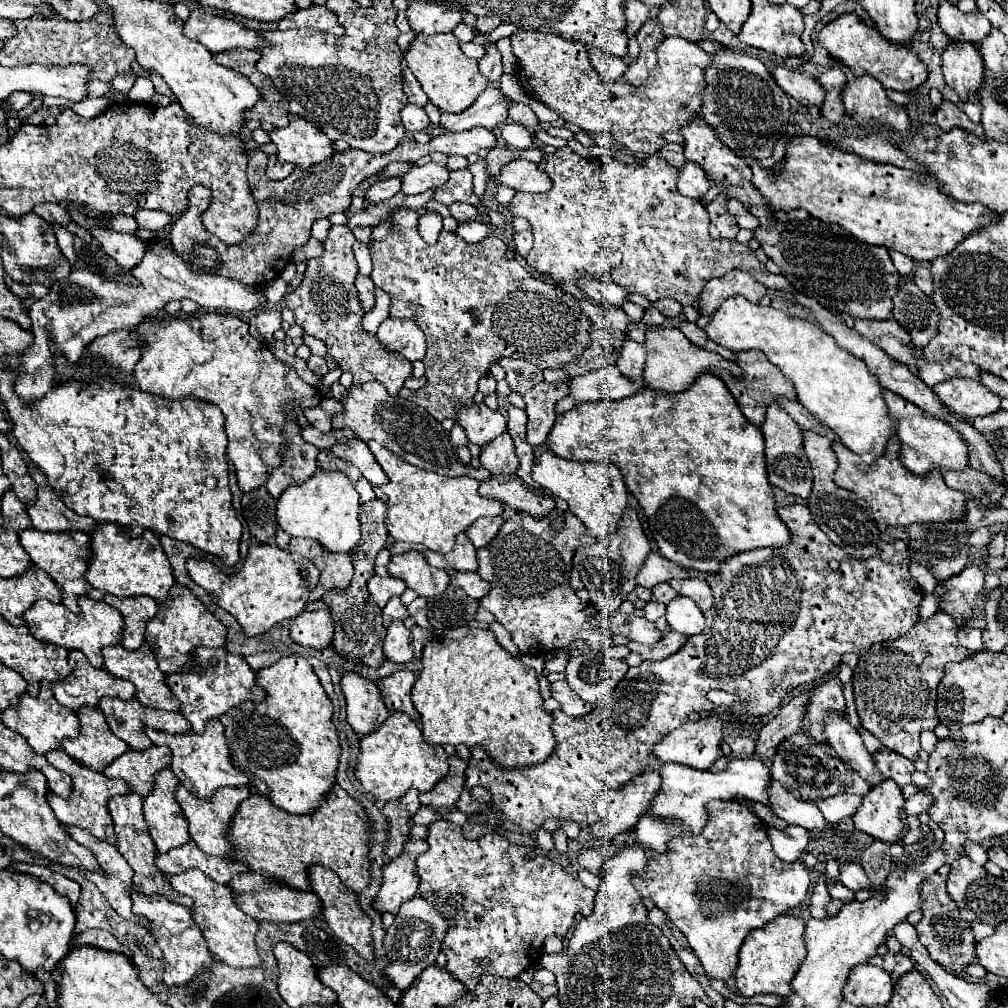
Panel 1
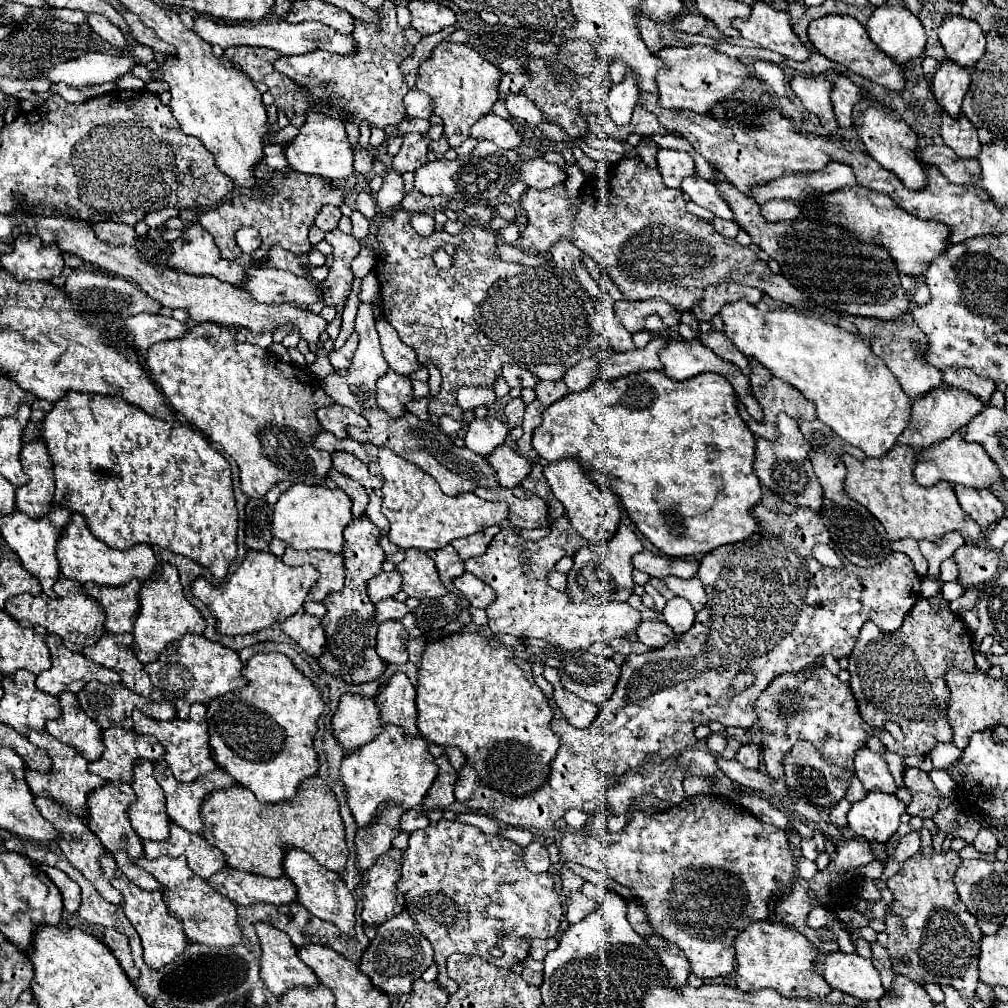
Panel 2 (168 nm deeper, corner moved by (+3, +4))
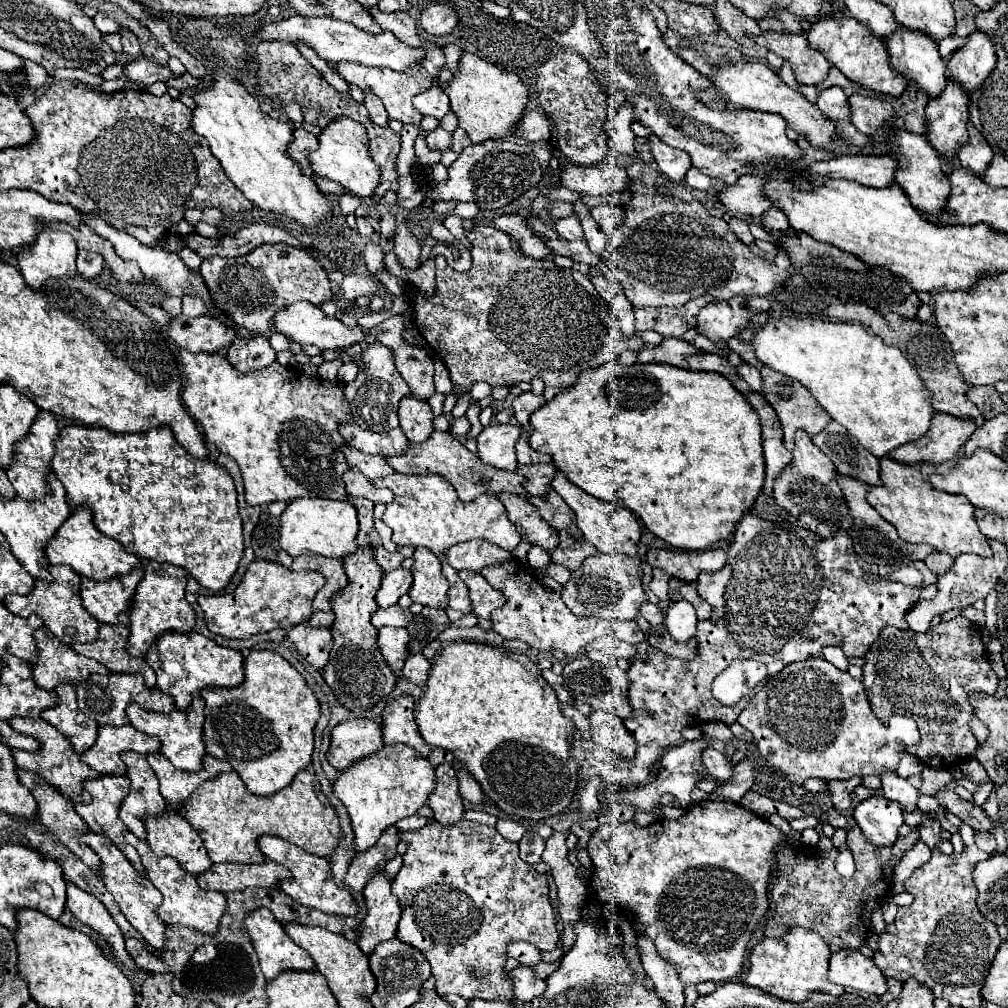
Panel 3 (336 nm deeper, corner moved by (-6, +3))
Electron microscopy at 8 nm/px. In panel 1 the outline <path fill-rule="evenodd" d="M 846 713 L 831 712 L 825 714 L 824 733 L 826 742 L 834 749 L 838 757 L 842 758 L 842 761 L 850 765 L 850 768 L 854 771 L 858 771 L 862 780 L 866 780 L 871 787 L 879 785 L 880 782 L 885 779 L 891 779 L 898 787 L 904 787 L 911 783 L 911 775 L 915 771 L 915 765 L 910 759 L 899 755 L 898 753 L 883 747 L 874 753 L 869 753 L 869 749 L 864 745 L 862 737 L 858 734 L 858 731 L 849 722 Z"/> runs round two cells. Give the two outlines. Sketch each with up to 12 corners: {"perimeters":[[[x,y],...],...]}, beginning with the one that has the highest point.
{"perimeters":[[[825,714],[826,742],[871,787],[884,781],[845,714]],[[883,747],[872,754],[874,766],[898,787],[911,783],[915,765]]]}

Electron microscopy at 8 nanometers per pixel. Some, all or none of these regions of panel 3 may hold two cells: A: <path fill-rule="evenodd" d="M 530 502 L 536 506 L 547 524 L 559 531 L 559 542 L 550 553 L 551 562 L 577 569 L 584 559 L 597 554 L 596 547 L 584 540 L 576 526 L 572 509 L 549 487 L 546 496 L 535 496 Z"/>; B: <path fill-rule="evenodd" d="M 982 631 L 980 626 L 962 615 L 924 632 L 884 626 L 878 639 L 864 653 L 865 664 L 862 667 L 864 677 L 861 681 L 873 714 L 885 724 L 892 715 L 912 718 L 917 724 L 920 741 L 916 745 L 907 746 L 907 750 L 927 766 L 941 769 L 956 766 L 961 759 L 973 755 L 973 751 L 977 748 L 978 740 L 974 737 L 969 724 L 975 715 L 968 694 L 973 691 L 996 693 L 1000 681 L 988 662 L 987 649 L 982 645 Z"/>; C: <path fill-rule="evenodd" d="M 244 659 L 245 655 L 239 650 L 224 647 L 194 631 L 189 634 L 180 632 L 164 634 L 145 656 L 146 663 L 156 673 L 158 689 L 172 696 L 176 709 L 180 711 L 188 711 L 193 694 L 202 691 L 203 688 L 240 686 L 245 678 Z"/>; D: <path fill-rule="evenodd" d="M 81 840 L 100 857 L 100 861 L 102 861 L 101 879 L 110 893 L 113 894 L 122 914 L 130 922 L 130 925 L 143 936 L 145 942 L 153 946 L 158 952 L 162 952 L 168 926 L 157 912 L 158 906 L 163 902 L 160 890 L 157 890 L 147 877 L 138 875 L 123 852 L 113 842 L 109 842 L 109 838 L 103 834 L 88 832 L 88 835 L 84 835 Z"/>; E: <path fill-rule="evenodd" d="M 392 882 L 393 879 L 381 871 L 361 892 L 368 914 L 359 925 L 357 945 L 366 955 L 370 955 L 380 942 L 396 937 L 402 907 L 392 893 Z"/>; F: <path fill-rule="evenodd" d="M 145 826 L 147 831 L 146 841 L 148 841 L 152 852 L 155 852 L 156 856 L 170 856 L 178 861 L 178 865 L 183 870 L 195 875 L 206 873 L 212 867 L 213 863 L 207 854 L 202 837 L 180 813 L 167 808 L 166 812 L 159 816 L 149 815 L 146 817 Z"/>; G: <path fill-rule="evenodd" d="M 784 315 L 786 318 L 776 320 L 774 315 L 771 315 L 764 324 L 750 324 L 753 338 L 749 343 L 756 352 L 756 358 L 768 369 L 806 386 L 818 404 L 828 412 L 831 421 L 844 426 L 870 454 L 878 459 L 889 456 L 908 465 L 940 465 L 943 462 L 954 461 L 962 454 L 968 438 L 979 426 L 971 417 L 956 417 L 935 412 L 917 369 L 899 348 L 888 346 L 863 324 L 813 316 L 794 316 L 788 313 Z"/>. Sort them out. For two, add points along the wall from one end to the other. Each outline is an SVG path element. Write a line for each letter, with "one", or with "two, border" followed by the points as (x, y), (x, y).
A: two, border (558, 530), (567, 529), (575, 537), (582, 537)
B: one
C: one
D: one
E: one
F: one
G: two, border (935, 412), (930, 418), (930, 423), (925, 432), (916, 439), (896, 447), (889, 455)

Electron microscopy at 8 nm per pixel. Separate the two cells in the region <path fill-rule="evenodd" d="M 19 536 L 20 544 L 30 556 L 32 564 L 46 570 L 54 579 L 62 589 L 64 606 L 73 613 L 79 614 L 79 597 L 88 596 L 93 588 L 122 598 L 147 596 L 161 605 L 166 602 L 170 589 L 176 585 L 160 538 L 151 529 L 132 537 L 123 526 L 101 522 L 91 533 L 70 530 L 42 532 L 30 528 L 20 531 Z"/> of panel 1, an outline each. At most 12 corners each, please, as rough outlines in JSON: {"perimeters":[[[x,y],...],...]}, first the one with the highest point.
{"perimeters":[[[101,522],[85,577],[166,602],[176,580],[159,536]],[[19,532],[33,565],[62,589],[79,614],[92,591],[86,572],[91,534]]]}

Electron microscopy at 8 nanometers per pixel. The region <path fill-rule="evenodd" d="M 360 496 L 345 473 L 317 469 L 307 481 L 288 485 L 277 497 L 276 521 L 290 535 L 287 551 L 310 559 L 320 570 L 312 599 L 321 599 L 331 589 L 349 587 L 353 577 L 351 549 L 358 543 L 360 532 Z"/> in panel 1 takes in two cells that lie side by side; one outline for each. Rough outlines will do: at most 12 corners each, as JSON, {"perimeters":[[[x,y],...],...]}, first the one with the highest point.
{"perimeters":[[[317,469],[277,497],[290,538],[351,552],[361,536],[355,482]],[[291,537],[287,551],[320,570],[312,599],[349,587],[351,552],[327,552],[318,541]]]}

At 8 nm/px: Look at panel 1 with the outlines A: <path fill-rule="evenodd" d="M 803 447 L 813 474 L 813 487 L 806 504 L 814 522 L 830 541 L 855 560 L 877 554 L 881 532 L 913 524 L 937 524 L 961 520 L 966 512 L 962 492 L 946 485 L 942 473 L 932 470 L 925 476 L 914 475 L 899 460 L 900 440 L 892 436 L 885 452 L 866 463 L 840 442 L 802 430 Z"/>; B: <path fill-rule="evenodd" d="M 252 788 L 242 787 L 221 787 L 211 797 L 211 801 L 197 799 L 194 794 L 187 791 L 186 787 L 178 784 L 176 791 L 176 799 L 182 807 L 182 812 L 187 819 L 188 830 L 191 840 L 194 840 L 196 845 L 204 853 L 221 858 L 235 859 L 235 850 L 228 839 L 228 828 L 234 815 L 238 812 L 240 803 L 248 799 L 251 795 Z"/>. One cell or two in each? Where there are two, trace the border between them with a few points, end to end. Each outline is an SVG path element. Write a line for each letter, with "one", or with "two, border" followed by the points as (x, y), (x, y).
A: two, border (831, 442), (837, 461), (832, 479), (839, 486), (855, 492), (868, 505), (881, 531)
B: one

